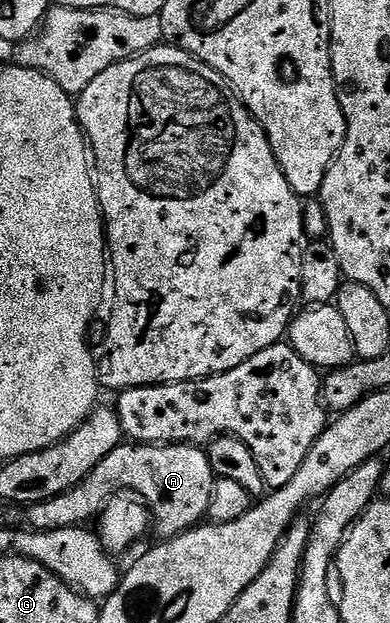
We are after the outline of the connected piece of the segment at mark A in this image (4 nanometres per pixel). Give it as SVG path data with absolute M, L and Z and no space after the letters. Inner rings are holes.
M124 442L116 446L78 486L63 492L60 496L55 496L52 500L43 500L39 504L30 505L26 509L28 520L26 520L26 523L37 532L86 525L88 523L86 520L92 519L91 521L94 521L103 509L108 507L110 500L107 499L118 488L128 488L129 491L144 496L144 498L139 498L145 501L146 507L149 509L150 519L153 521L153 532L155 528L159 538L180 536L182 532L187 532L190 528L196 527L206 517L216 479L215 472L210 466L210 460L202 447L193 444L137 444Z

